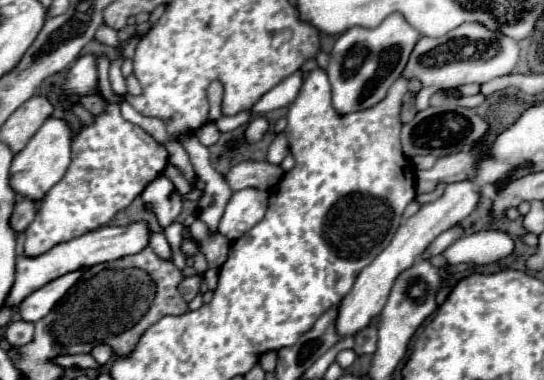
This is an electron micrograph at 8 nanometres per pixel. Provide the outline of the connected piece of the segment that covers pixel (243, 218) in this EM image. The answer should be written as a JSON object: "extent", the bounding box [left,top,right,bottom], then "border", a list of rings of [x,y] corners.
{"extent":[218,188,268,240],"border":[[[244,188],[232,194],[226,212],[218,224],[218,232],[230,240],[238,240],[246,230],[258,224],[268,208],[268,192]]]}

